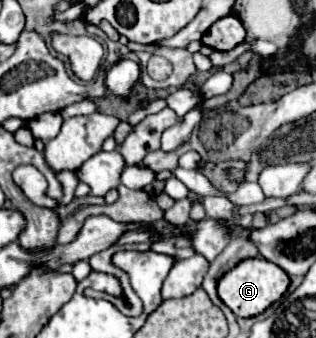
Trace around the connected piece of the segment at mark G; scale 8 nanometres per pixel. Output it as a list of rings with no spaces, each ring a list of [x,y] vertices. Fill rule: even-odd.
[[[256,257],[256,259],[240,261],[234,269],[230,269],[230,273],[226,273],[218,283],[218,295],[234,311],[234,315],[256,317],[264,309],[268,309],[274,301],[278,301],[286,293],[288,285],[290,285],[290,277],[286,275],[286,271],[282,271],[278,265],[262,257]]]

